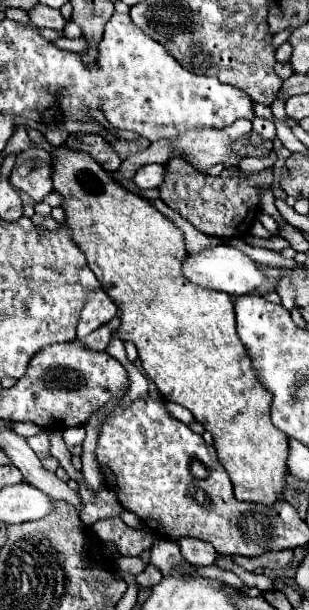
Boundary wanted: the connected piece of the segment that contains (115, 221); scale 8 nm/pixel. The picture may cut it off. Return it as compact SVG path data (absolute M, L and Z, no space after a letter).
M28 129L28 137L36 147L52 153L54 193L62 197L62 209L66 213L66 225L72 231L72 241L86 255L88 267L120 309L122 323L112 337L134 343L146 375L156 383L162 397L184 405L194 419L202 423L208 433L212 433L218 461L232 479L236 499L272 505L276 497L282 495L284 477L288 473L288 437L284 437L284 433L280 433L280 429L276 429L270 421L272 395L266 393L266 389L256 381L250 357L236 335L234 305L230 295L202 289L184 279L182 261L186 257L186 247L182 231L160 211L156 211L148 199L128 193L124 187L116 185L112 175L92 161L88 153L68 147L50 147L46 137L34 129Z

